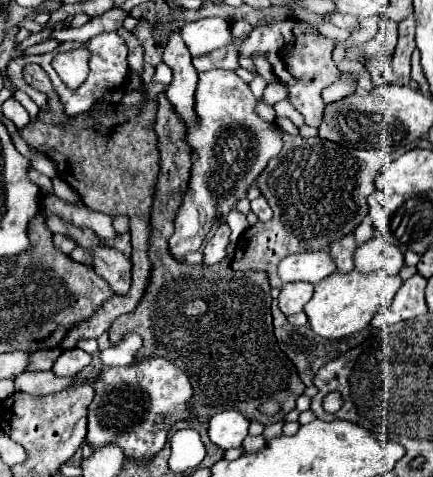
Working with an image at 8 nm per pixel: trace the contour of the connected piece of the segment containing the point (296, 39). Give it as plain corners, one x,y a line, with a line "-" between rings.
295,17
277,21
271,25
259,25
249,35
245,35
237,41
239,41
239,49
237,49
239,55
243,55
243,57
265,55
265,59
271,63
277,79
281,83
285,83
289,103
305,117
307,125
319,127
321,119
323,119
323,109
325,109
321,91
343,75
331,59
335,41
321,35
315,27
303,23

